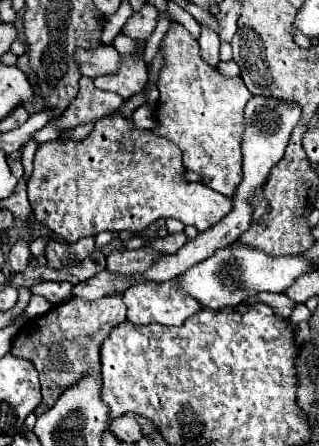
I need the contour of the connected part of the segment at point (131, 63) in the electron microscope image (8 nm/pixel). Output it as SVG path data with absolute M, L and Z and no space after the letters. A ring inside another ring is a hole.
M121 55L121 65L117 73L109 73L95 79L97 89L113 91L123 99L129 99L145 89L145 61L141 55Z

